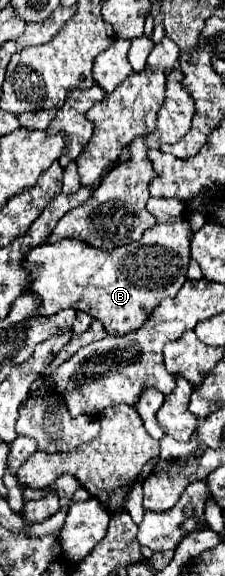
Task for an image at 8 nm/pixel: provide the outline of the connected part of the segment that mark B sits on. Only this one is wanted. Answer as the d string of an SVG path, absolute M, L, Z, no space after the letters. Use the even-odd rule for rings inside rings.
M186 216L168 218L164 222L156 222L138 242L114 248L112 252L100 252L100 248L92 248L90 244L80 244L80 240L60 240L56 244L40 244L28 252L26 268L32 272L30 292L42 298L40 314L50 316L64 308L78 308L88 312L92 318L98 318L108 334L128 334L144 324L148 314L160 304L160 300L168 296L176 296L182 284L186 282L188 258L190 258L190 240L192 228Z

